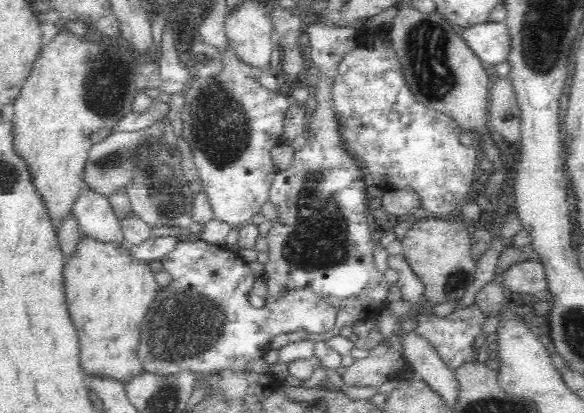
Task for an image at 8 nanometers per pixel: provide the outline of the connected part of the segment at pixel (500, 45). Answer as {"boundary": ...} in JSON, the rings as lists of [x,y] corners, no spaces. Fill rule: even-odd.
{"boundary":[[[486,22],[460,30],[463,40],[484,63],[508,61],[511,34],[504,22]]]}

